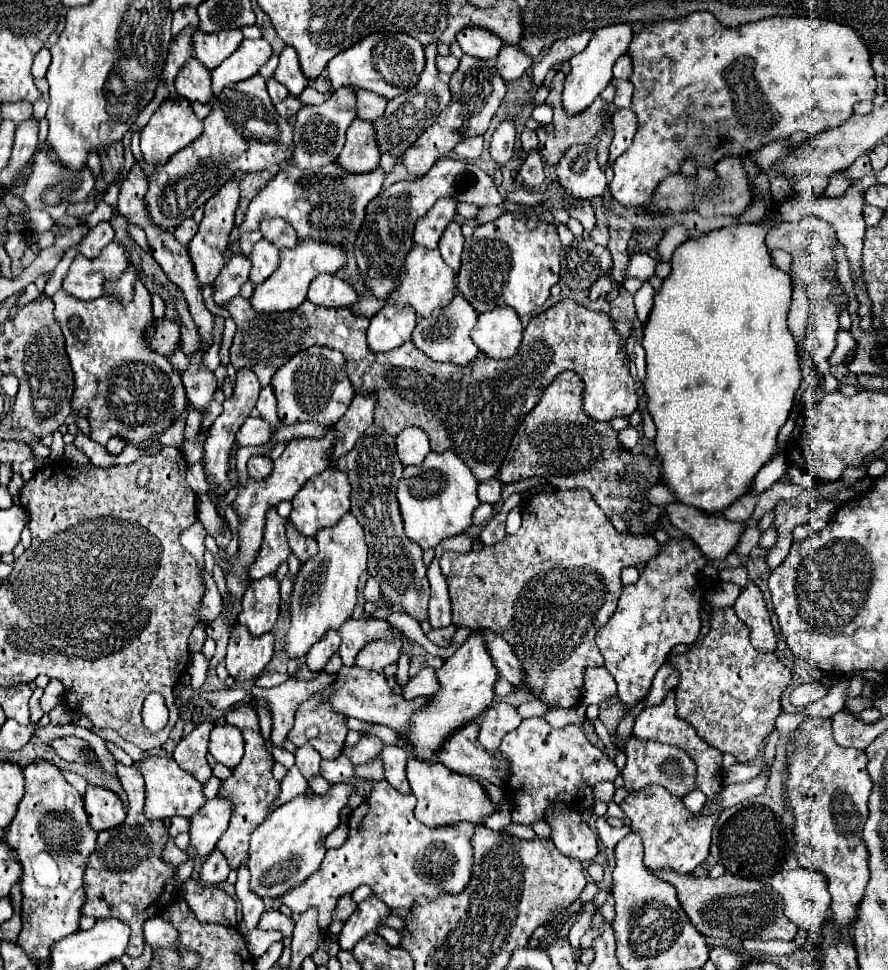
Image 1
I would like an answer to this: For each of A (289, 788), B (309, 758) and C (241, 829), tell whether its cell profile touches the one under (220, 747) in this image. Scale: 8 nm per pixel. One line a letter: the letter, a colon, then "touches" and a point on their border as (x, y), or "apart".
A: apart
B: apart
C: touches (243, 741)

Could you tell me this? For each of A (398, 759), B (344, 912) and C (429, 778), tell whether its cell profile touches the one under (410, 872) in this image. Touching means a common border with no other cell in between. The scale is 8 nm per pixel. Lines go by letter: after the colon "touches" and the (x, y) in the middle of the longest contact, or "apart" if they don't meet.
A: touches (394, 787)
B: touches (336, 904)
C: touches (436, 826)

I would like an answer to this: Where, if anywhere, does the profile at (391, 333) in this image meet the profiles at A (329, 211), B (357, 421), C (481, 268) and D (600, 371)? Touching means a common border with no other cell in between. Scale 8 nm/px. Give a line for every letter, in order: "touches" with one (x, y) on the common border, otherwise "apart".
A: apart
B: apart
C: apart
D: touches (379, 352)

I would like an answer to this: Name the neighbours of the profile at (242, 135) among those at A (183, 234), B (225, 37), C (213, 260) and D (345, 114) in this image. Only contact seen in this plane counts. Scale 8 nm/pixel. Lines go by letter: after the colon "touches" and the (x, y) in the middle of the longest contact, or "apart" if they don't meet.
A: touches (183, 221)
B: apart
C: touches (217, 191)
D: touches (293, 143)

